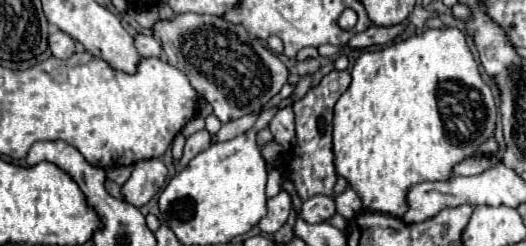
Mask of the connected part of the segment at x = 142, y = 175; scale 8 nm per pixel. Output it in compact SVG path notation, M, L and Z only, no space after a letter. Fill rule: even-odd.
M145 159L133 165L131 177L123 183L121 193L133 207L143 207L167 179L167 167L159 159Z

